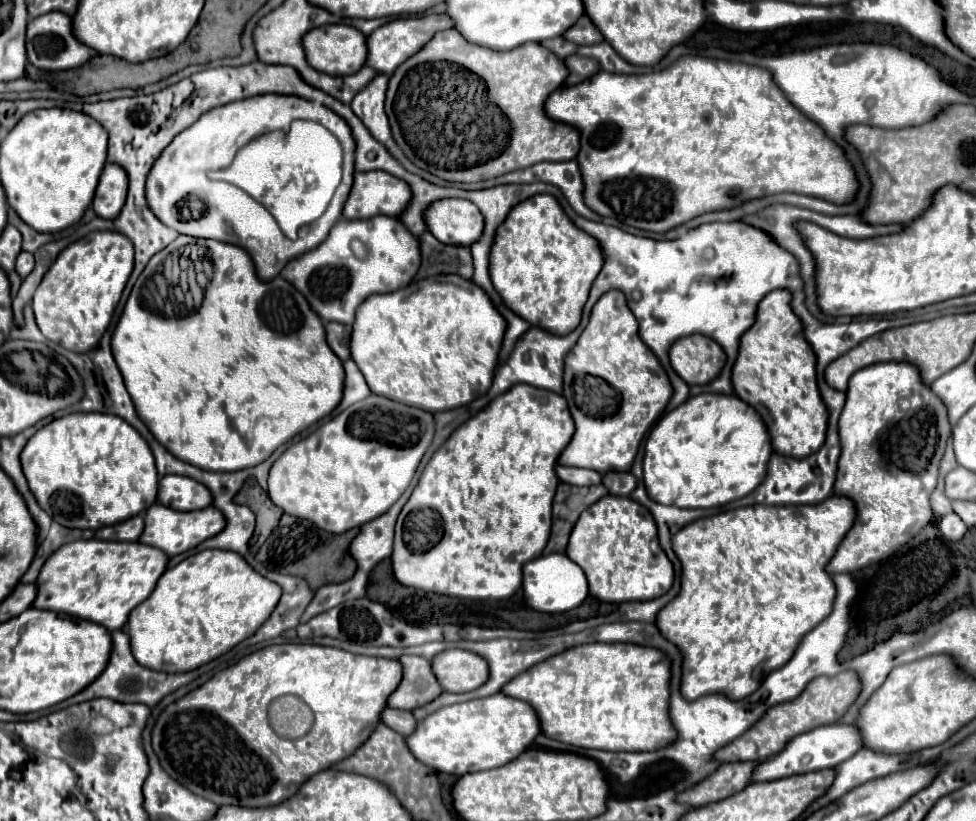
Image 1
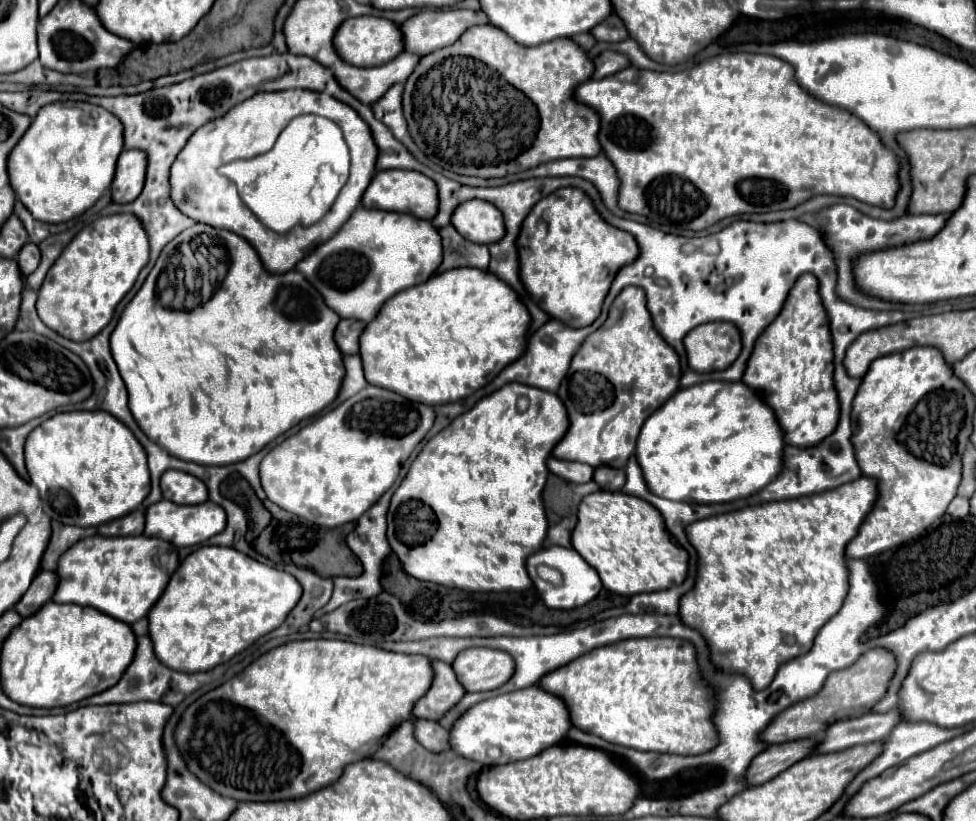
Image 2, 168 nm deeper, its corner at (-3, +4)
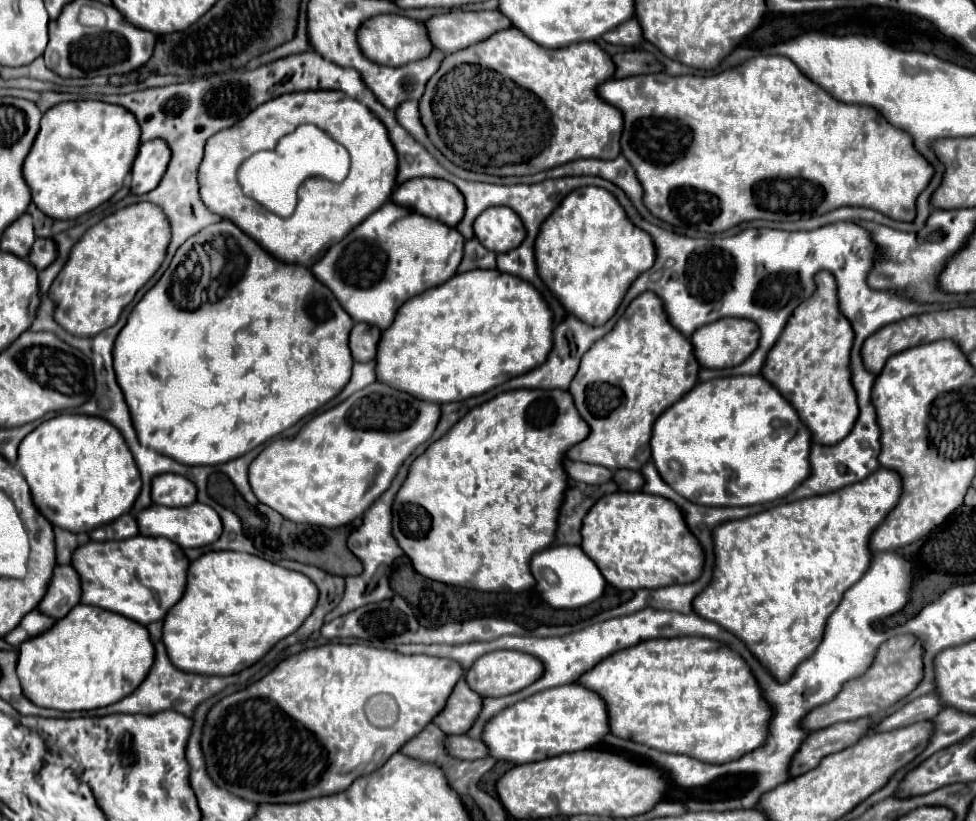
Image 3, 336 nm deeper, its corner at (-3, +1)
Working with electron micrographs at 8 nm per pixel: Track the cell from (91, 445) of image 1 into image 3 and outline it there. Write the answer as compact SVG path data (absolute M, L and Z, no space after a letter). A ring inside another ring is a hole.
M65 413L43 421L25 437L25 441L21 441L17 465L31 487L31 497L39 513L53 525L73 533L89 533L129 513L137 495L141 493L141 475L123 435L109 421L93 415Z

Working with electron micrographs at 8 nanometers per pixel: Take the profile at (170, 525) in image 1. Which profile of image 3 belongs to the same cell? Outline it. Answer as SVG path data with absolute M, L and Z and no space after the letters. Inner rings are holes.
M193 503L189 507L161 507L161 505L151 505L143 509L137 515L137 525L139 533L145 537L167 537L179 547L203 547L219 539L221 535L221 519L215 509L203 503Z

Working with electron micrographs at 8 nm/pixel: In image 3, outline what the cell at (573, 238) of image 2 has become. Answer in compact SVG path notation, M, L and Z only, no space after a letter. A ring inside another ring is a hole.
M599 187L575 189L545 219L535 241L537 273L567 313L589 325L605 325L617 311L627 287L655 261L651 237L637 229L617 203Z

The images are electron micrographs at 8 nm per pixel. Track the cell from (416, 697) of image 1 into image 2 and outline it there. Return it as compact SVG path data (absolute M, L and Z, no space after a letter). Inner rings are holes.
M433 660L433 670L435 678L431 690L413 708L413 716L425 720L441 720L443 714L449 712L465 696L465 688L459 684L449 664Z

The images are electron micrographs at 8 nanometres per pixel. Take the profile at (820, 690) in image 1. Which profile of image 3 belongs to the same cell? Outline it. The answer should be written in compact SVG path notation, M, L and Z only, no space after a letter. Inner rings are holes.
M897 635L891 637L889 641L885 641L877 653L875 653L875 661L871 663L871 667L857 679L851 679L843 685L843 689L837 693L837 697L833 697L829 703L815 707L813 711L809 711L801 725L805 731L819 731L825 729L833 723L841 723L841 721L855 721L861 717L875 717L881 715L885 709L889 709L891 705L895 705L899 699L903 699L905 695L909 695L917 683L921 681L921 643L915 637L909 635Z

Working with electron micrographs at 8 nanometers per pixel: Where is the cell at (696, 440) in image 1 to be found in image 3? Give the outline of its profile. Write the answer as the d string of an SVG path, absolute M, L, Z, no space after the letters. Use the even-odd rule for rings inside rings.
M735 375L697 383L675 405L659 415L653 425L649 445L651 461L655 463L661 479L697 505L743 507L775 501L791 493L809 475L807 455L811 435L791 409L789 401L785 401L779 391L775 391L773 385L769 385L761 375ZM671 461L681 465L677 473L671 469Z

